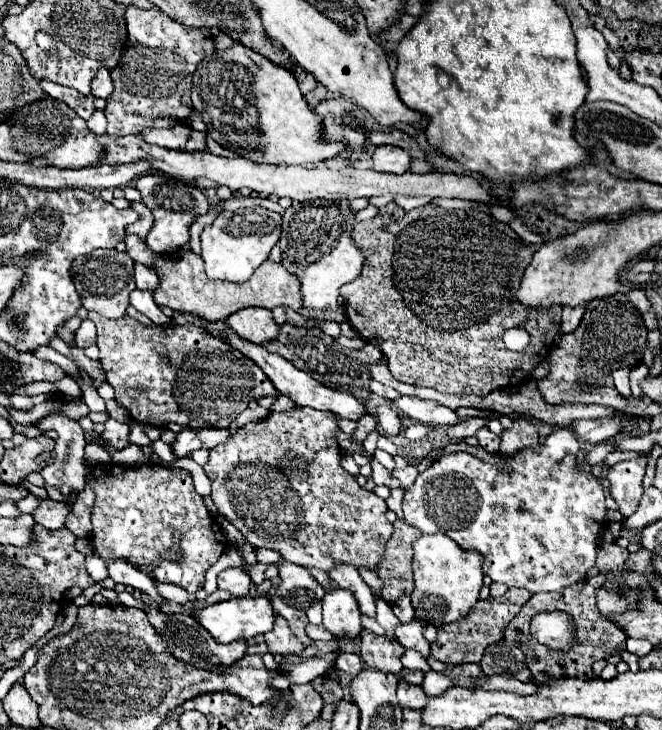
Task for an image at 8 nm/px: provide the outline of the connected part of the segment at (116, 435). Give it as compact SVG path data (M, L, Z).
M108 419L104 423L106 431L102 433L102 439L106 439L114 449L124 449L128 443L128 433L130 433L130 427L126 423L118 423L116 419Z

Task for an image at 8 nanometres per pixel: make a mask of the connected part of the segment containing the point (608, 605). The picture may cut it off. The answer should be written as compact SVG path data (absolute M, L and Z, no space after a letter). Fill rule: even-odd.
M598 589L598 593L596 593L596 605L598 605L602 617L608 617L610 613L628 611L630 607L634 607L634 603L638 599L640 599L640 595L636 591L630 591L626 597L620 597L616 593L608 593L606 589Z

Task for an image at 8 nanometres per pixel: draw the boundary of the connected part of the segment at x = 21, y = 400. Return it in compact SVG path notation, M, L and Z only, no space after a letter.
M11 395L10 401L15 409L27 410L33 406L45 402L50 395L36 395L36 396L22 396L22 395Z

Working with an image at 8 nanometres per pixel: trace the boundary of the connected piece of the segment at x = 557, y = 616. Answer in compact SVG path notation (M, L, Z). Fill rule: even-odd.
M542 611L532 617L530 633L552 651L570 651L576 643L576 625L566 611Z

